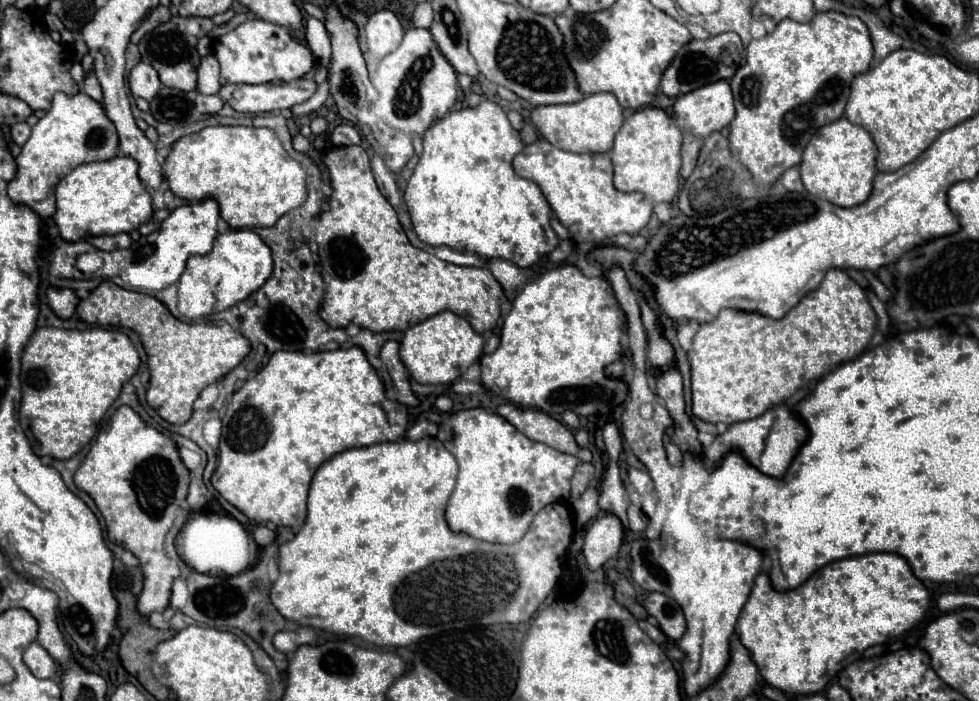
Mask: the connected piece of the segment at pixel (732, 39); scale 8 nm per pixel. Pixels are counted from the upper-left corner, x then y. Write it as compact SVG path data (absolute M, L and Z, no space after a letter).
M725 32L707 40L691 40L677 52L675 60L665 70L661 80L661 90L665 96L675 98L717 80L731 80L731 76L743 62L745 62L745 48L739 36L735 36L733 32Z

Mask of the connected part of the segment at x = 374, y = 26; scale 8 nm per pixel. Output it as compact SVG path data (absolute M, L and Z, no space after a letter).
M381 10L381 12L375 12L369 22L365 24L365 36L367 36L367 48L369 52L375 56L375 58L383 58L387 54L391 54L395 48L399 48L405 32L409 29L404 29L400 20L397 20L397 16L389 10Z

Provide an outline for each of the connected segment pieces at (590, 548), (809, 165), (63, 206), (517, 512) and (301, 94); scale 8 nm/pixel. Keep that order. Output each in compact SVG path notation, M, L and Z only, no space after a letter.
M599 516L591 522L591 526L585 532L585 544L583 544L583 558L591 572L603 568L607 560L617 556L619 548L623 544L623 526L615 516Z
M839 118L831 124L825 124L815 132L807 148L803 150L803 162L799 166L801 180L813 196L819 196L821 200L827 200L835 206L851 208L857 204L863 204L873 188L873 178L877 174L875 168L875 156L877 146L871 138L871 134L849 122L847 118Z
M115 156L105 162L89 162L77 166L57 184L57 210L53 220L59 234L67 242L87 240L91 236L131 232L149 222L153 214L151 196L139 184L139 164L127 156Z
M473 408L451 416L443 424L439 440L443 440L459 464L457 484L445 514L453 532L463 532L491 544L515 544L525 536L541 508L569 498L569 480L579 460L529 440L493 412Z
M301 78L291 82L267 82L259 86L247 84L227 84L221 86L219 96L231 104L237 112L261 114L271 110L287 110L295 104L309 100L317 90L317 82L311 78Z

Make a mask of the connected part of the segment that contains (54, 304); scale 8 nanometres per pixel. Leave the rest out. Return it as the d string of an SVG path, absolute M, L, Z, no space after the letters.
M49 288L47 290L47 300L51 310L59 316L59 318L71 318L75 314L77 308L77 296L73 290L69 288Z

